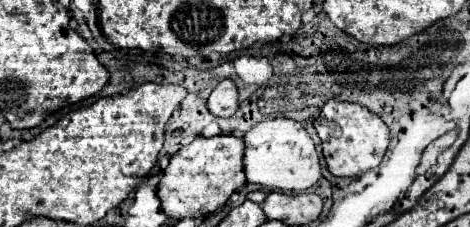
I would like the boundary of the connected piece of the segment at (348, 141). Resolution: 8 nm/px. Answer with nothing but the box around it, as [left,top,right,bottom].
[313,100,391,176]

